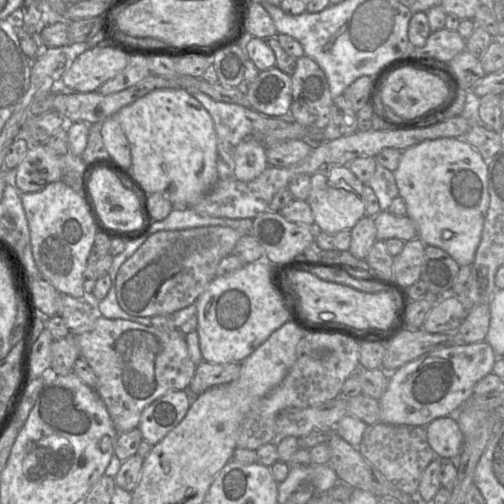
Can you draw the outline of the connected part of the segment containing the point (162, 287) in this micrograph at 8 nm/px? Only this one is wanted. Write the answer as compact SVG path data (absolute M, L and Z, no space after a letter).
M203 226L185 230L158 231L119 268L116 296L123 311L138 317L171 315L195 303L216 277L220 261L230 255L243 235L228 226Z

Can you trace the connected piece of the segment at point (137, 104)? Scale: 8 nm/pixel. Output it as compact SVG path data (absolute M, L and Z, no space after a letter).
M156 89L145 96L137 99L135 102L121 108L113 117L119 122L131 149L131 171L135 179L148 192L148 194L161 194L169 200L174 207L193 207L219 180L217 170L218 150L217 137L213 120L203 105L188 91L184 89Z

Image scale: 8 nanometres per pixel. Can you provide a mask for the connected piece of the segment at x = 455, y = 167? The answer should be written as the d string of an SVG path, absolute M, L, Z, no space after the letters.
M444 137L424 140L402 151L397 169L393 172L399 196L404 200L407 207L407 216L413 221L417 237L427 246L436 246L447 252L460 267L471 266L475 259L477 248L481 242L485 217L490 205L488 191L488 165L481 154L469 145L463 138Z

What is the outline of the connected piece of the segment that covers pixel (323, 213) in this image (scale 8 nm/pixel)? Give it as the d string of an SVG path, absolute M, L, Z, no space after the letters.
M336 165L319 170L310 177L310 192L307 202L314 218L314 228L334 235L341 231L351 231L366 215L364 184L350 171L348 166Z

